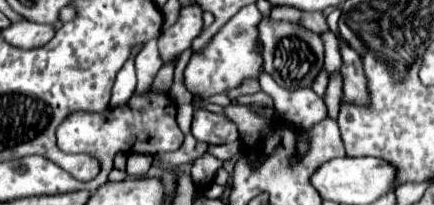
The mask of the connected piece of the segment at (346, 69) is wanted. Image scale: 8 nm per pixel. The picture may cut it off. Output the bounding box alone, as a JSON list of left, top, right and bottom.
[341,41,371,107]

